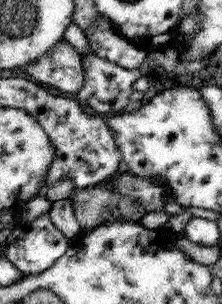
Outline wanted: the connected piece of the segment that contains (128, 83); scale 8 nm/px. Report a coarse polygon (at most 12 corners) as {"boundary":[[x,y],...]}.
{"boundary":[[81,55],[76,93],[96,115],[129,104],[138,70]]}

